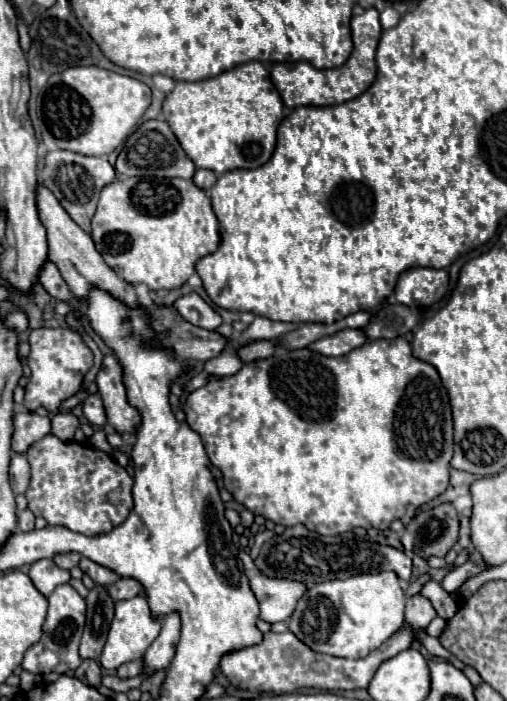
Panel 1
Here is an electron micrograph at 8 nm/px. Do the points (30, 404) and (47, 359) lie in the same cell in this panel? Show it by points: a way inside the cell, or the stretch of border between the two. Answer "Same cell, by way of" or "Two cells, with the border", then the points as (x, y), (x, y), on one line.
Same cell, by way of (45, 384)

